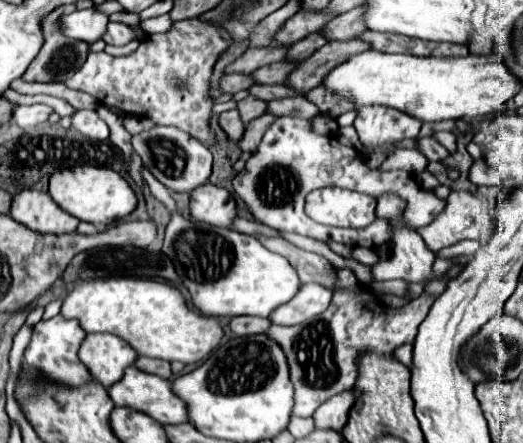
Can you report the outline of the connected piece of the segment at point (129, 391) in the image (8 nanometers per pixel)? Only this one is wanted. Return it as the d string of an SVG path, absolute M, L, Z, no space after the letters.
M129 367L123 375L123 379L119 383L115 383L113 387L109 387L109 397L113 399L115 405L123 405L123 407L133 407L137 411L143 411L147 415L151 415L153 419L157 419L159 423L165 425L175 425L175 423L187 423L189 415L187 415L187 405L183 399L179 399L173 393L171 381L161 379L157 375L145 373L137 367Z

